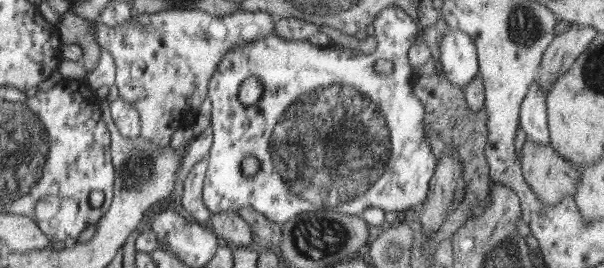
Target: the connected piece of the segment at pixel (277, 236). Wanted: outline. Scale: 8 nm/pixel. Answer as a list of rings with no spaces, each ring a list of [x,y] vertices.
[[[251,207],[238,208],[237,211],[250,224],[254,246],[258,249],[278,248],[282,241],[282,224],[269,220]]]

